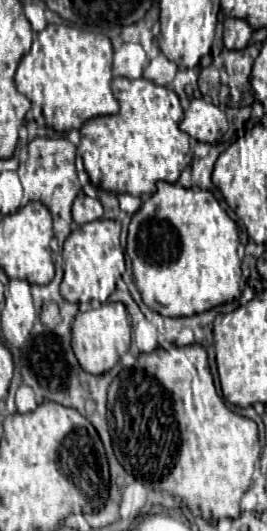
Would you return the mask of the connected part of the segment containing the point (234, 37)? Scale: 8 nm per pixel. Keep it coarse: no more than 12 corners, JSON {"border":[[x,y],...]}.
{"border":[[239,18],[223,22],[223,42],[243,50],[251,40],[251,26]]}

